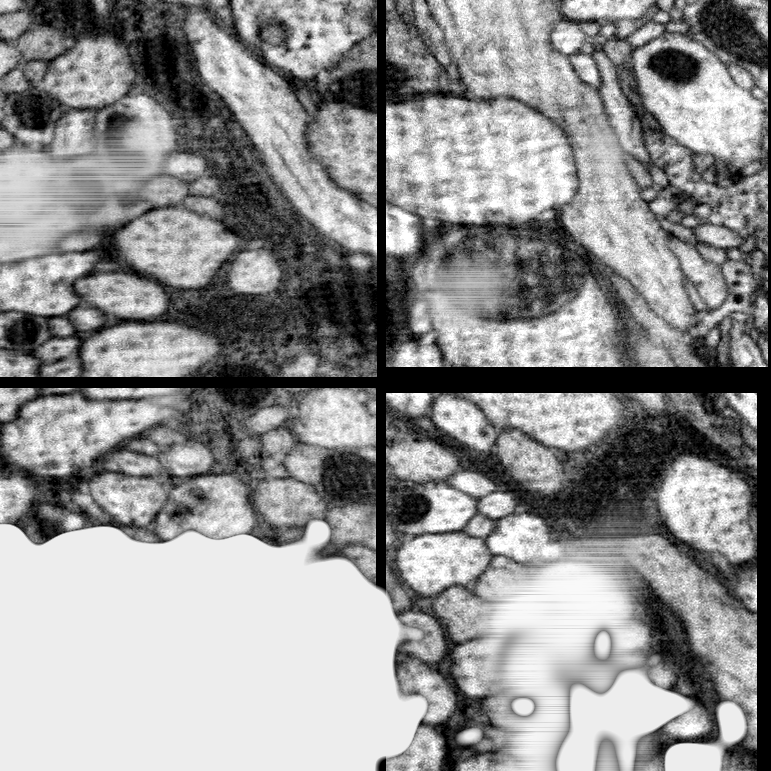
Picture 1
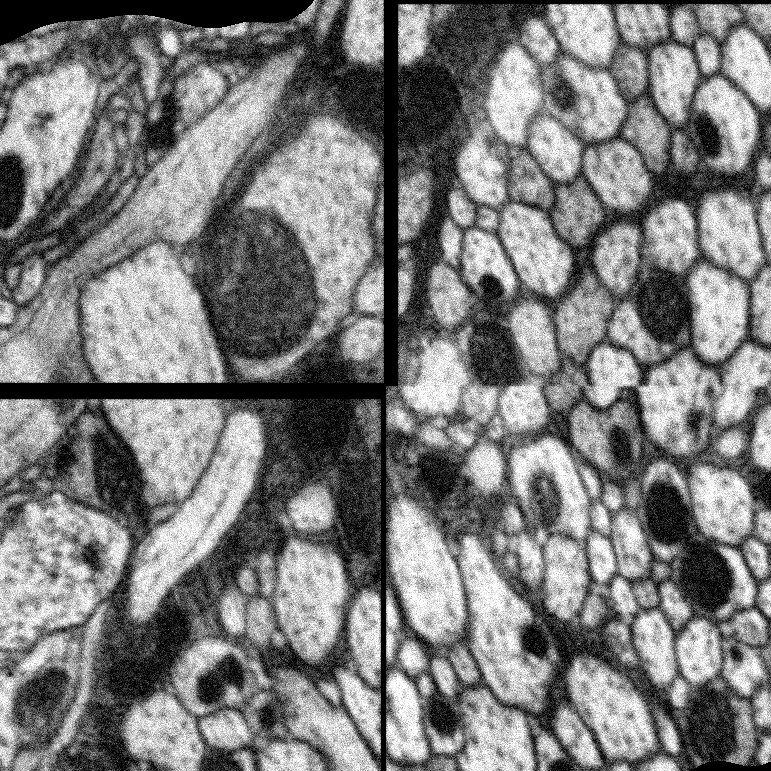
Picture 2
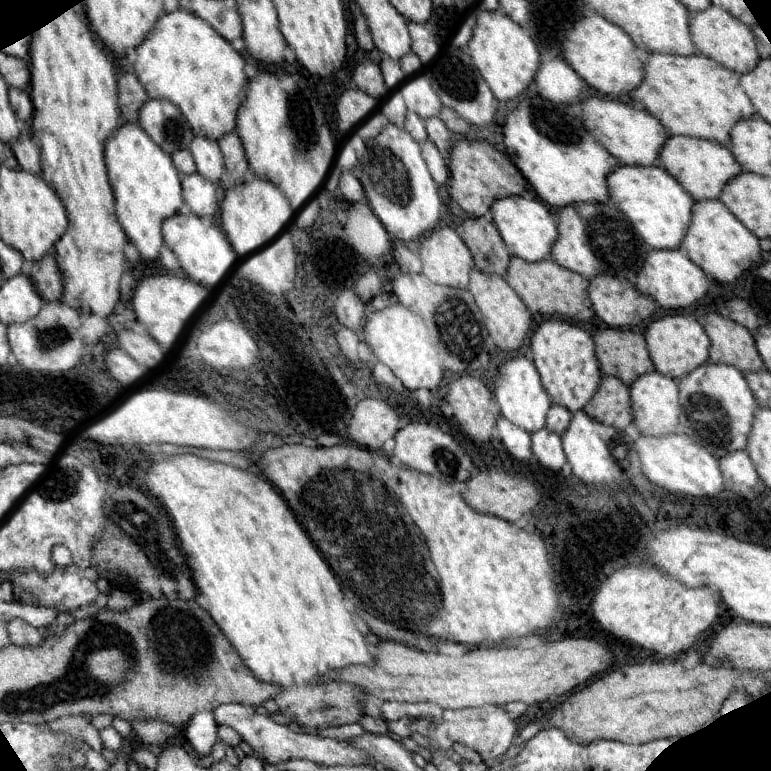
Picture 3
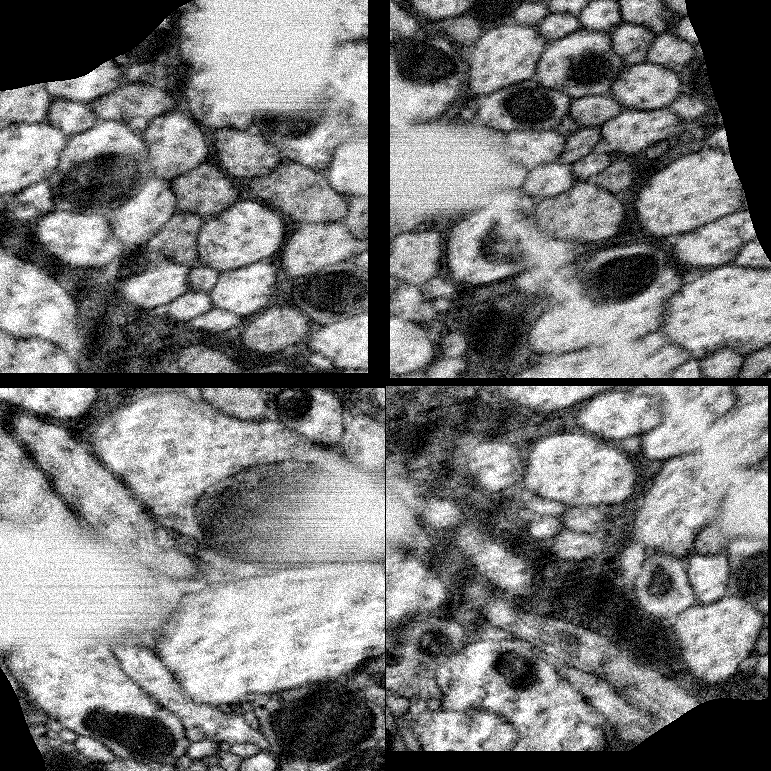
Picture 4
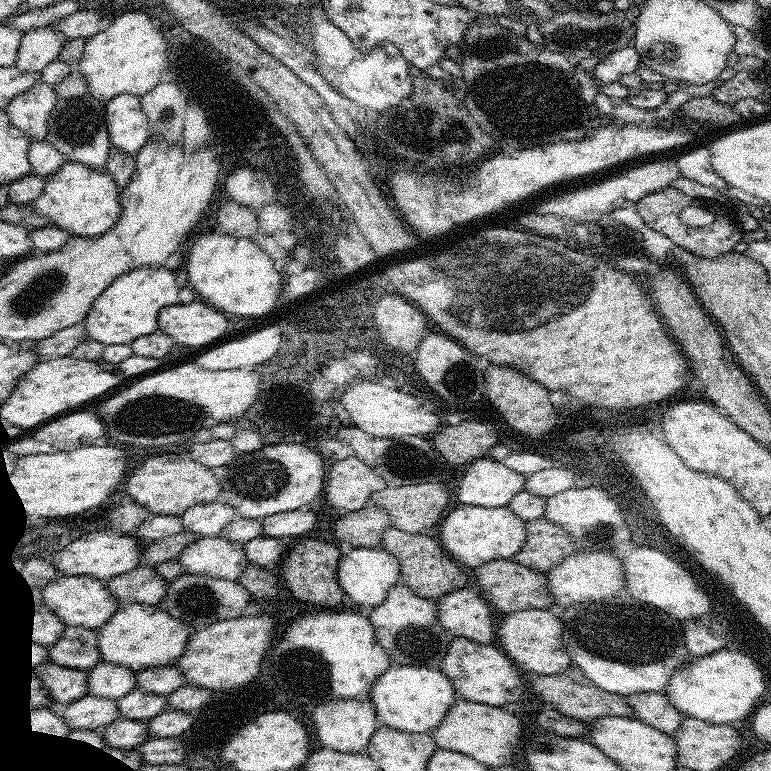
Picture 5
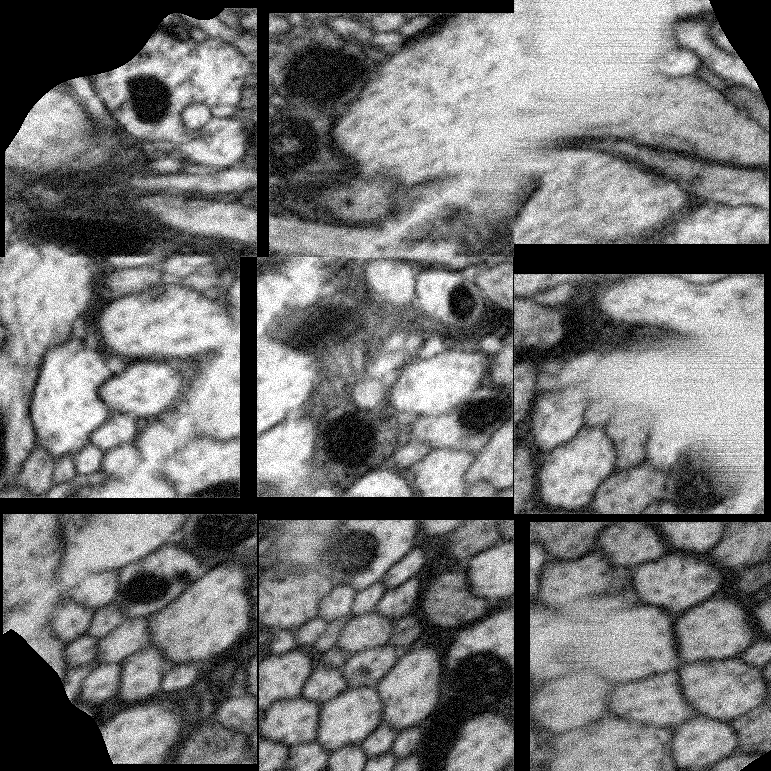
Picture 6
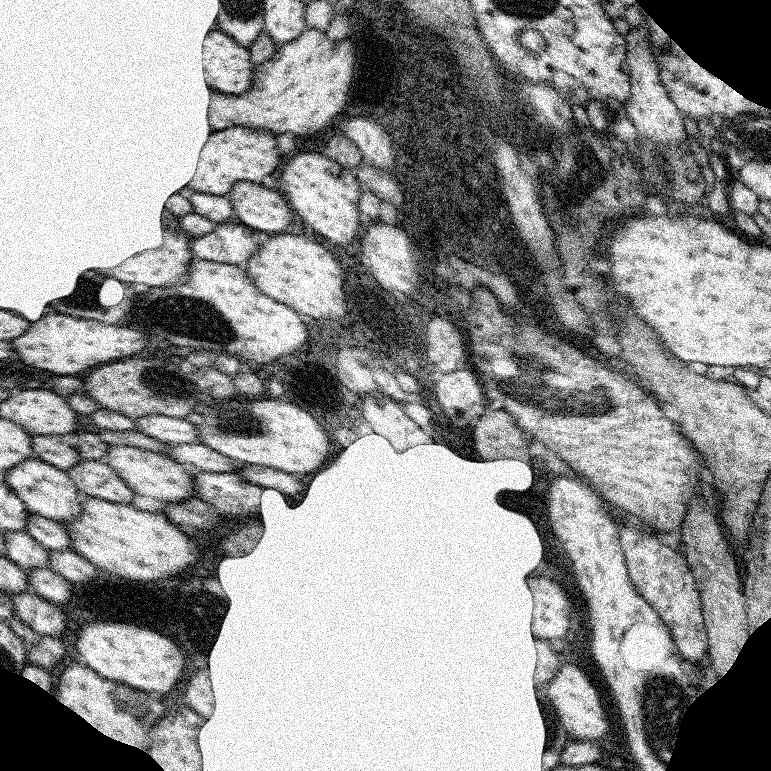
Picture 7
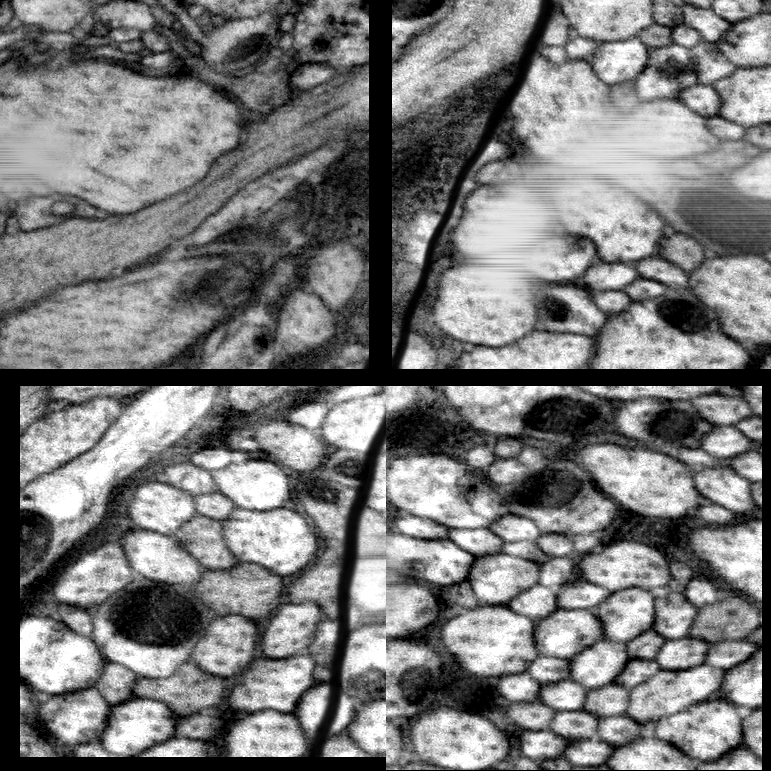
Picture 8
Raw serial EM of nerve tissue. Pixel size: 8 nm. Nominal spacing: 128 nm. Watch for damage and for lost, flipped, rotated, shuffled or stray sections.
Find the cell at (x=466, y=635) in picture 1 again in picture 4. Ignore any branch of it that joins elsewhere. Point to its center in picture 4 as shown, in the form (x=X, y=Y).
(x=202, y=190)

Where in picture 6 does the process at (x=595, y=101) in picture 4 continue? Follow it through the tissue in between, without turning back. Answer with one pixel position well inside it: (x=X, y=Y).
(x=324, y=684)

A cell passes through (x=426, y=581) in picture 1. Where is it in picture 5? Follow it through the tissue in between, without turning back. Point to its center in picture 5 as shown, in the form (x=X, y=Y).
(x=471, y=536)

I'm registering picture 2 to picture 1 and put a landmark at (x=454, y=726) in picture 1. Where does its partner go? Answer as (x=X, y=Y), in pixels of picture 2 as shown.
(x=692, y=205)

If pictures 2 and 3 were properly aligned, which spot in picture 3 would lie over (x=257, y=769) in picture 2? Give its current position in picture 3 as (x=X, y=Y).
(x=9, y=237)

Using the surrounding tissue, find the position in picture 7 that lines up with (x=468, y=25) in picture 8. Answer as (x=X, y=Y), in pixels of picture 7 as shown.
(x=464, y=4)

